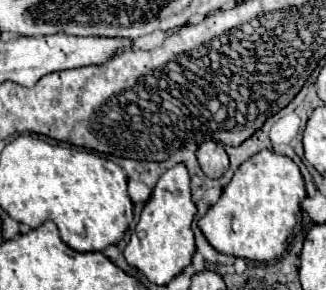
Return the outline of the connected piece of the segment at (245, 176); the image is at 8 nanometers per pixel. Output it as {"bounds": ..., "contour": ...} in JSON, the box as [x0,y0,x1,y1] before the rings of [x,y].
{"bounds":[199,149,305,261],"contour":[[[265,149],[239,165],[221,199],[199,219],[199,227],[221,253],[251,261],[271,261],[285,251],[305,195],[305,181],[297,163],[287,155]]]}

